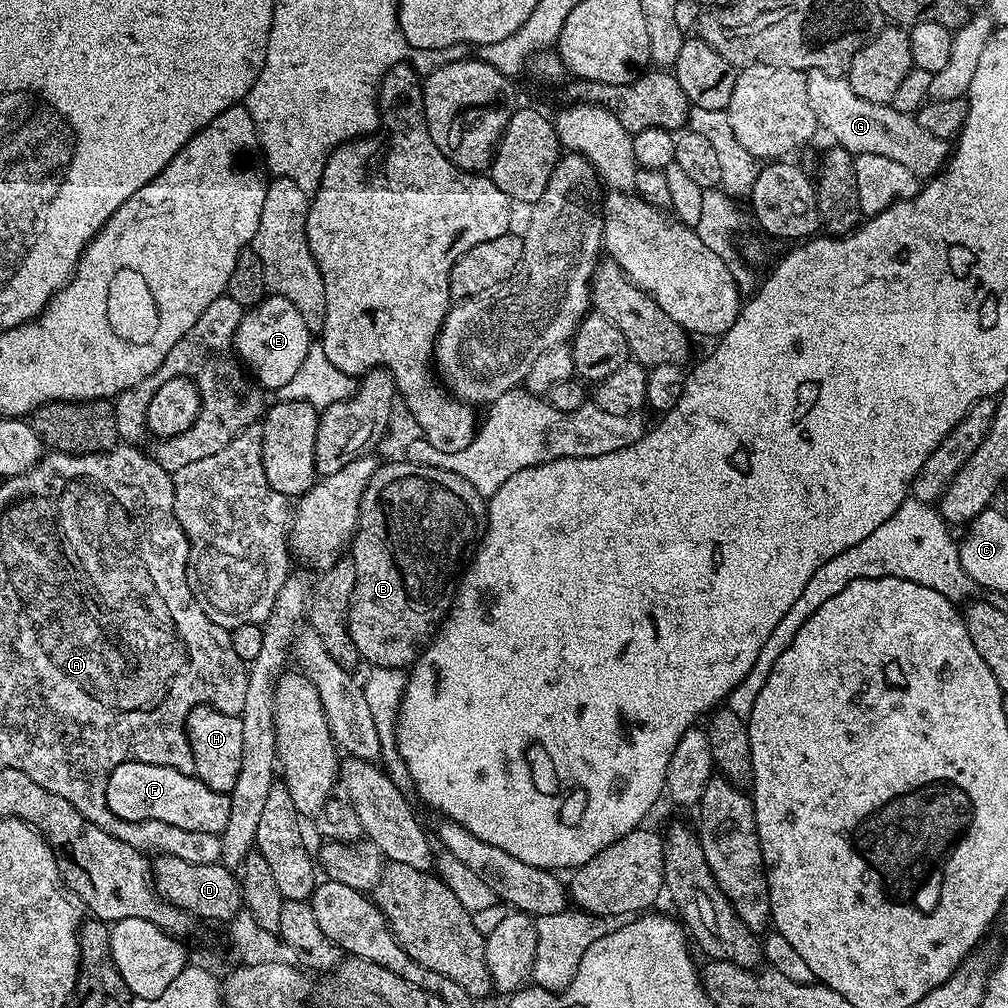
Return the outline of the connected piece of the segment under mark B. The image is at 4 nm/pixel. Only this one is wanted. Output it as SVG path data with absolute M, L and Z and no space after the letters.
M381 463L362 494L356 533L350 555L356 581L348 607L348 629L361 661L372 668L407 669L415 664L436 629L444 623L456 598L460 578L488 528L486 498L466 480L450 470L434 466Z

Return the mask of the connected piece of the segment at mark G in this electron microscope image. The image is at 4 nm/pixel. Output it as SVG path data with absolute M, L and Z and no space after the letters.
M809 71L806 76L806 94L810 98L810 108L814 110L814 118L821 129L824 128L833 136L835 143L853 154L882 154L882 158L894 158L894 162L902 162L906 170L914 170L921 178L932 178L945 167L950 154L949 141L931 136L922 126L918 126L915 115L899 112L892 104L875 104L866 102L866 98L858 98L844 76L828 76L824 72Z

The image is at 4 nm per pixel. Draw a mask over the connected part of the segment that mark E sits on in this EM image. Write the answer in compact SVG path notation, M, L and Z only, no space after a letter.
M270 294L245 313L242 322L239 323L233 345L236 354L245 364L245 367L250 372L252 370L251 375L255 378L255 381L267 391L278 392L282 386L286 386L287 382L290 382L291 378L294 378L295 374L298 374L303 359L306 358L306 354L312 347L310 339L312 339L312 333L306 326L306 322L303 321L298 308L284 296Z

